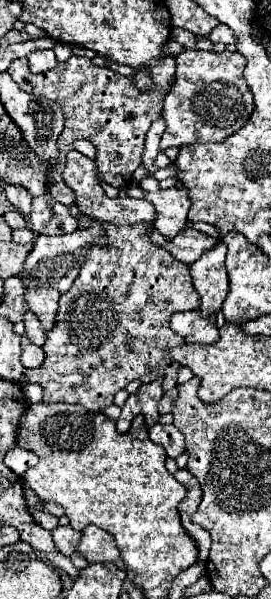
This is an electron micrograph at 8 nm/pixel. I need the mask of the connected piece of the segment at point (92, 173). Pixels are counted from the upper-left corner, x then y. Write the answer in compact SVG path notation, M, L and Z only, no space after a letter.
M75 149L67 153L65 169L61 175L63 175L63 181L73 189L75 203L83 215L89 215L89 217L95 217L95 219L107 221L107 223L117 223L117 225L135 225L141 221L155 221L155 207L151 205L151 201L135 199L135 197L115 197L115 199L107 197L97 181L95 163Z

